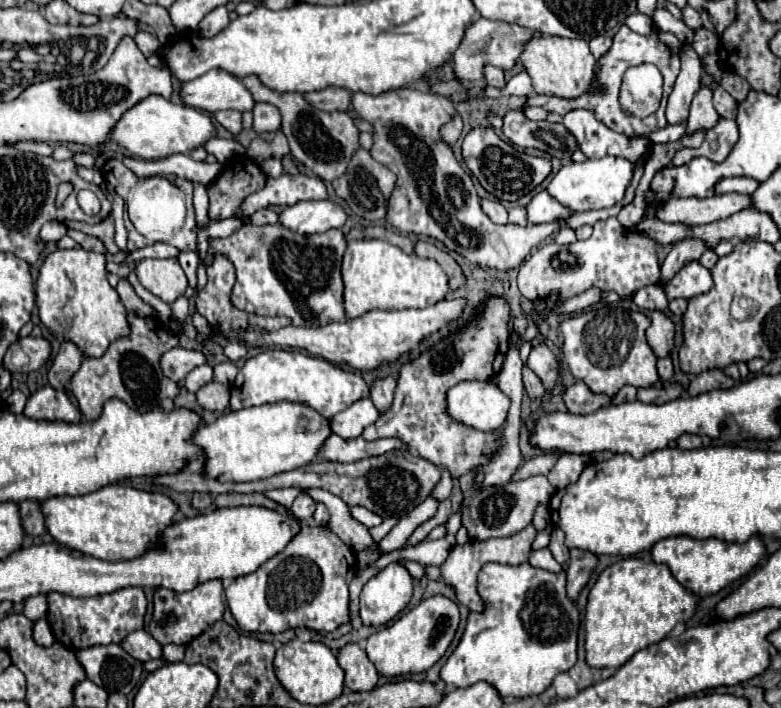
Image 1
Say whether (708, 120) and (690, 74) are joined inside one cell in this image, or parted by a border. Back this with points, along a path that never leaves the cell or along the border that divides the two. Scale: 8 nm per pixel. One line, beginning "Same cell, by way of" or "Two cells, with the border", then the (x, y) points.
Two cells, with the border (685, 123), (688, 119), (692, 102), (694, 101), (696, 94), (698, 94), (698, 92), (700, 91), (701, 85)

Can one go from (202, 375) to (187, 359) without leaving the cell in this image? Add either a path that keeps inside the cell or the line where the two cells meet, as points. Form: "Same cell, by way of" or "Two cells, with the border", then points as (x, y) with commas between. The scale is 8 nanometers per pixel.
Two cells, with the border (181, 385), (184, 383), (186, 376), (188, 376), (188, 374), (192, 370), (194, 370), (194, 368), (197, 368), (198, 366), (203, 366), (207, 363)

